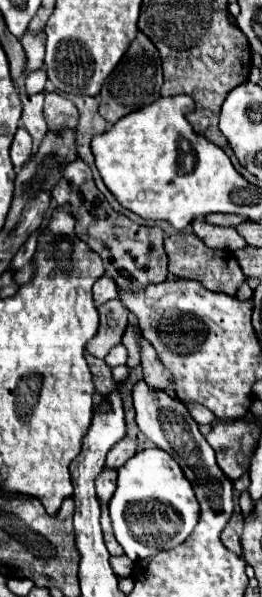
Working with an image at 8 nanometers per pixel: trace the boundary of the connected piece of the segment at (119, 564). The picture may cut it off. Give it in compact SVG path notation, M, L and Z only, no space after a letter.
M111 557L111 567L119 575L133 573L133 561L129 557Z

